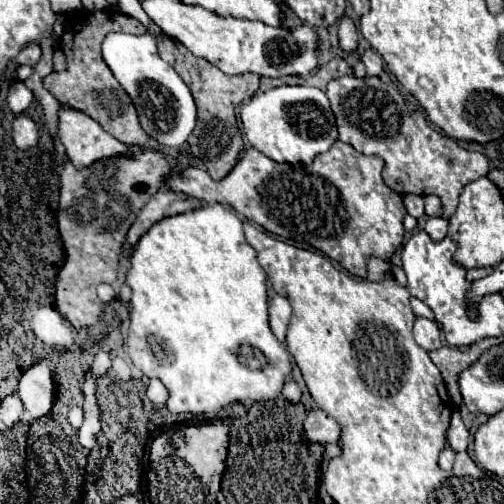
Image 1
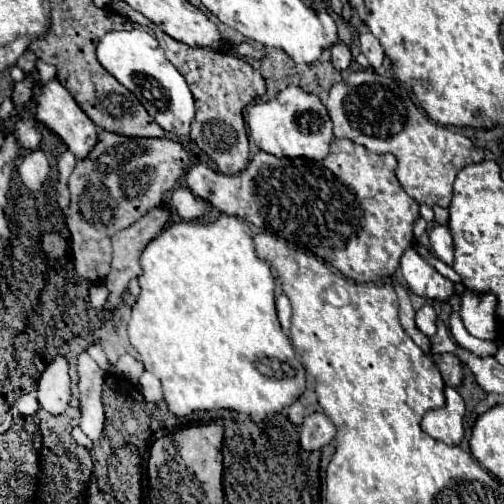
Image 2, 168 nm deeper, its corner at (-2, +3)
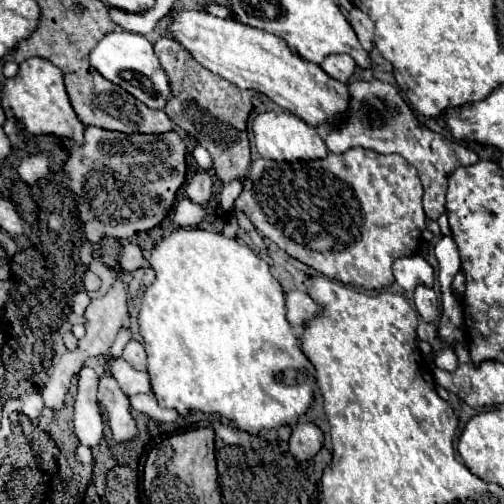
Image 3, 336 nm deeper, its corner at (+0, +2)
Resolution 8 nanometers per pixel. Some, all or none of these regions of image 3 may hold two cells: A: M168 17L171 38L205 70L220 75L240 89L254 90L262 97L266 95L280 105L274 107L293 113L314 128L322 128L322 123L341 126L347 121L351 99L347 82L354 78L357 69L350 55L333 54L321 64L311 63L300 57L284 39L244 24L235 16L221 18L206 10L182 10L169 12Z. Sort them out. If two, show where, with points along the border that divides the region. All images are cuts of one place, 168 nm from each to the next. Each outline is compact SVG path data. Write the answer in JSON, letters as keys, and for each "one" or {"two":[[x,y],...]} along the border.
{"A":{"two":[[320,64],[319,66],[333,78],[346,83]]}}

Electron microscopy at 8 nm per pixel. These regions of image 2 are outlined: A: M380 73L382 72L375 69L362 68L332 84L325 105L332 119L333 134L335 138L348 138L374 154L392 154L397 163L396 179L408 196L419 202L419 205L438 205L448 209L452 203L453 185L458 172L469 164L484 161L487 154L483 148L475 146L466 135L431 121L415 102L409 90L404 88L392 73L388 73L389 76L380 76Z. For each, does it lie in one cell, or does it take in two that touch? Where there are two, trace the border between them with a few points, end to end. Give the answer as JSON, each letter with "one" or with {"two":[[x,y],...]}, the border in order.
{"A":"one"}

